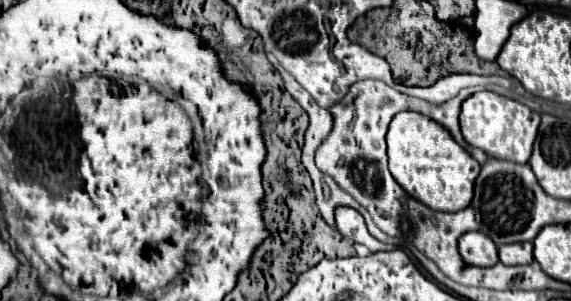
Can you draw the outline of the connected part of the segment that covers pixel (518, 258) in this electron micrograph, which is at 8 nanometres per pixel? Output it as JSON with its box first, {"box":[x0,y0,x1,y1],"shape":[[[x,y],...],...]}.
{"box":[498,242,534,266],"shape":[[[520,242],[520,244],[512,244],[512,246],[500,246],[498,252],[500,252],[500,262],[508,264],[508,266],[530,264],[534,260],[532,242]]]}

